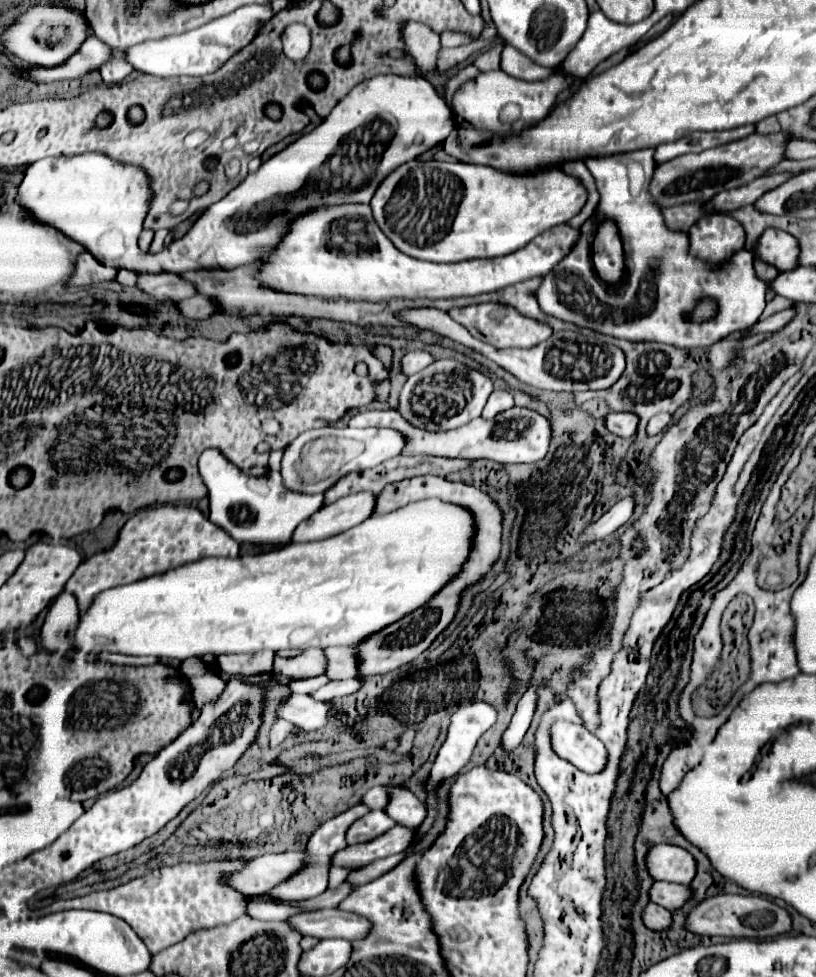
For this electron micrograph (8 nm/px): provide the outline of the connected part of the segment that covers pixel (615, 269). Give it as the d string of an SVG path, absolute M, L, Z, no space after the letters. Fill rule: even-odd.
M601 220L597 224L597 234L591 244L595 270L609 284L617 284L625 276L623 248L621 248L621 240L617 240L617 236L619 236L619 232L615 228L615 222Z

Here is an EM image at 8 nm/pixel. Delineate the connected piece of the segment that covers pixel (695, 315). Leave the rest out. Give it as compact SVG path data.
M703 298L705 302L701 302L697 306L697 310L693 310L691 314L691 319L694 321L702 322L712 319L718 311L718 305L715 300L711 298Z

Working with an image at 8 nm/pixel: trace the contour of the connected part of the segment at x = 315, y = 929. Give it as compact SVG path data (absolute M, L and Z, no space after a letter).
M339 908L317 910L317 912L301 912L287 920L291 928L297 928L301 936L315 936L317 940L327 938L343 938L357 940L367 936L371 924L363 916L343 912Z

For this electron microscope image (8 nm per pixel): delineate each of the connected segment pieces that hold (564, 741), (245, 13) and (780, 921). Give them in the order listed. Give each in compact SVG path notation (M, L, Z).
M555 722L551 726L551 748L555 754L579 770L587 774L601 772L607 762L607 752L603 742L587 732L581 724L571 724L571 722Z
M259 4L243 6L227 16L215 18L209 24L203 24L201 28L189 30L185 34L135 44L125 50L125 60L143 74L153 74L153 76L163 76L163 78L205 76L205 74L215 72L215 68L221 68L237 50L247 46L259 32L261 24L267 22L271 16L273 16L271 6L259 6Z
M715 894L697 902L687 918L685 930L699 936L725 936L725 938L755 938L765 940L781 936L791 930L791 916L787 910L765 900L763 896L741 896L741 894Z

